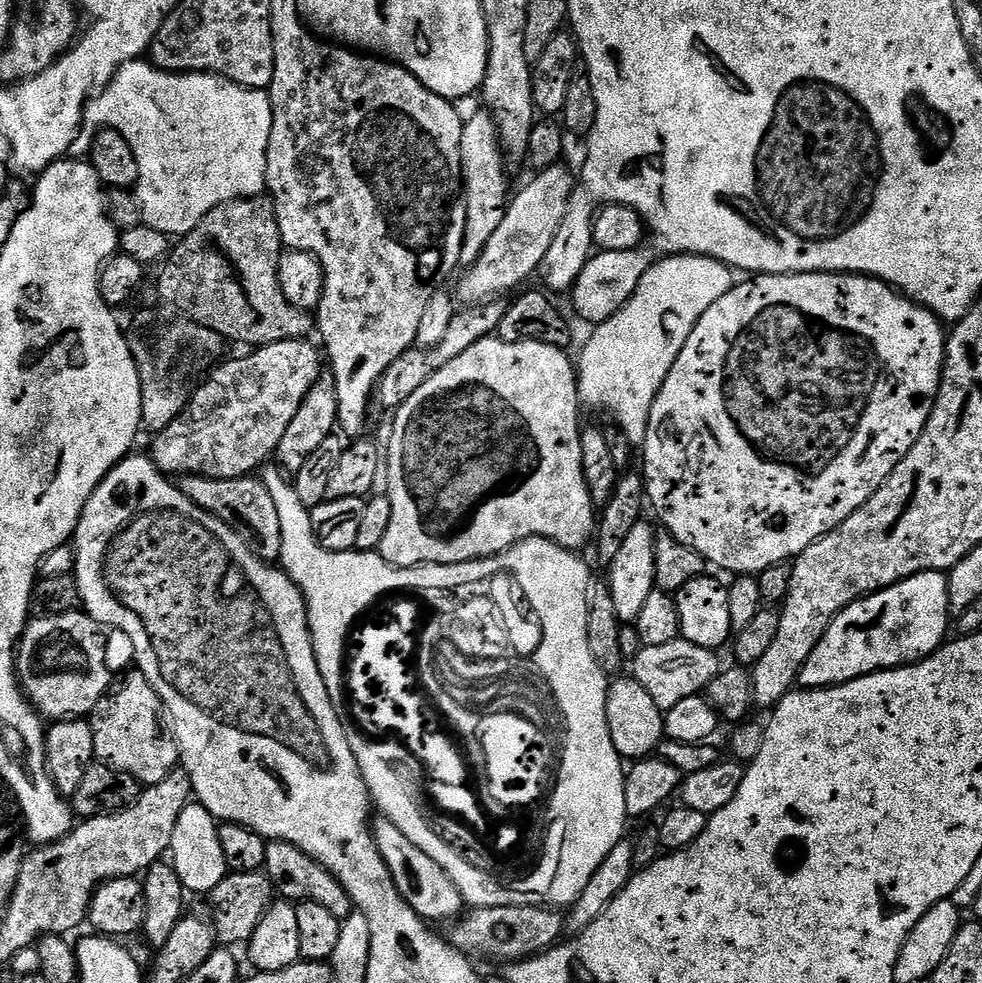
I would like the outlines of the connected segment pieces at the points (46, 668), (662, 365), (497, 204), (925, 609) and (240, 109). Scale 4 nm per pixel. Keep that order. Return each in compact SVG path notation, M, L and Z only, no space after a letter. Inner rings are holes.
M83 610L63 612L57 616L36 616L24 629L16 649L16 675L24 695L41 717L52 722L84 718L95 710L99 700L109 695L113 684L112 672L108 669L108 644L104 641L104 632L102 625Z
M672 254L664 261L653 263L652 269L642 278L642 282L634 290L634 294L626 302L626 306L622 306L622 310L618 310L618 314L614 314L605 324L595 325L592 337L588 340L588 345L580 352L580 360L578 356L578 383L580 386L580 402L585 409L601 408L604 412L609 412L611 419L615 425L626 432L626 437L634 446L643 445L646 438L646 430L650 422L650 410L654 406L654 398L658 394L658 390L662 386L662 382L666 382L666 374L670 374L670 366L674 366L674 362L678 358L678 354L682 350L682 346L686 346L686 338L690 338L690 334L694 330L694 326L698 322L698 318L702 318L702 314L706 314L706 310L710 310L710 306L714 302L718 302L718 298L722 298L722 294L726 294L734 286L733 269L723 264L720 260L715 260L709 256L689 256L687 254Z
M481 110L471 122L464 124L459 153L462 157L460 165L466 202L466 234L462 242L460 263L470 266L482 254L486 242L490 242L494 230L502 226L504 211L508 209L510 203L508 172L504 168L506 160L498 139L496 123L490 112Z
M919 572L880 592L873 592L862 600L855 600L834 617L818 646L814 646L814 654L806 658L806 666L802 666L800 671L799 687L830 688L834 684L856 680L859 676L869 676L872 672L883 672L885 668L902 668L927 660L945 643L948 616L950 617L948 577L943 572Z
M141 58L132 60L128 64L122 65L116 72L116 77L112 79L104 88L103 92L98 92L89 100L84 108L84 117L80 123L76 137L72 145L68 147L68 156L72 158L84 158L89 155L92 140L100 129L112 128L118 134L122 134L129 143L130 150L133 151L134 158L138 162L139 180L134 189L136 201L140 206L141 223L150 226L151 229L160 230L169 236L185 236L196 228L198 222L220 204L225 204L232 200L251 199L261 195L267 184L266 174L266 150L270 142L270 126L272 125L272 103L267 91L255 88L244 88L240 84L235 84L225 80L223 76L213 76L206 72L164 72L160 68L155 68L147 59Z

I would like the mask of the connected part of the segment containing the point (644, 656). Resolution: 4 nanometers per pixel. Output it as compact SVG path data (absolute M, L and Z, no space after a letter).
M683 638L674 642L666 642L666 646L650 646L644 648L635 660L631 661L631 675L658 702L662 709L670 709L685 698L701 695L708 683L722 671L722 663L711 648L694 646L694 642Z

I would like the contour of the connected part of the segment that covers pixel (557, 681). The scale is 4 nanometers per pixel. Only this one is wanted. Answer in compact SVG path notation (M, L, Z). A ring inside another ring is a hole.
M268 466L263 469L262 479L266 490L270 490L270 498L274 498L274 506L278 506L278 522L282 522L282 550L280 551L279 563L282 565L283 571L287 572L289 578L297 584L304 593L304 601L308 607L308 629L312 635L312 645L314 646L314 654L316 655L316 661L318 662L318 670L322 670L322 678L326 682L328 687L328 693L332 699L332 704L336 708L342 703L342 697L339 696L339 662L340 662L340 650L341 641L344 639L344 631L348 626L348 621L352 620L352 615L355 612L360 611L360 608L364 607L364 604L368 603L368 600L372 600L372 597L377 596L377 593L384 592L384 589L399 587L401 585L423 585L427 587L432 585L433 587L443 587L445 585L464 584L465 581L471 582L474 586L478 583L483 576L492 576L493 578L499 577L499 572L510 572L513 576L514 582L520 586L525 587L528 592L528 636L524 636L524 593L520 594L520 611L518 611L518 623L520 624L520 632L514 630L512 638L506 642L506 650L498 656L486 656L484 654L481 657L476 657L474 654L465 655L462 652L452 652L452 648L431 648L424 649L424 652L420 652L420 632L424 632L424 628L428 628L428 624L424 624L424 620L416 620L420 627L418 628L418 636L414 635L414 638L418 640L412 640L411 646L406 648L405 661L407 664L407 672L412 675L412 681L408 684L408 692L410 696L416 698L416 702L408 702L406 704L400 704L400 710L398 710L398 720L402 720L402 716L408 716L408 722L404 726L404 736L408 736L408 744L412 744L412 748L416 748L416 756L424 756L424 760L428 760L428 772L432 772L429 779L432 780L434 787L436 788L436 796L440 796L440 800L444 800L445 813L452 816L456 816L454 834L464 834L466 831L461 823L470 822L470 824L476 825L476 822L492 810L492 766L490 766L490 754L488 754L488 748L486 748L486 732L482 732L482 724L486 720L492 720L492 718L500 718L500 716L506 716L506 718L514 718L516 720L516 702L524 700L526 698L526 708L522 708L520 712L530 712L534 714L534 718L560 718L562 720L562 738L560 736L554 736L546 748L544 748L544 764L542 764L542 770L540 770L540 776L538 780L534 778L532 780L532 790L528 792L528 798L538 798L538 800L544 800L544 804L549 810L549 832L534 832L530 830L530 836L528 838L520 838L520 840L512 840L510 834L474 834L474 836L500 836L500 844L502 844L502 856L498 856L494 862L486 862L486 866L482 866L478 872L476 868L468 868L468 864L464 864L464 860L460 860L460 856L452 856L452 852L448 852L448 848L444 848L443 835L435 832L430 825L427 824L426 816L419 813L412 806L408 796L404 794L404 788L400 787L400 776L394 776L391 769L385 766L382 756L378 756L378 746L372 746L372 741L365 745L363 743L364 735L358 731L347 731L347 741L350 742L350 748L354 752L354 758L358 758L358 766L362 770L364 775L364 781L368 787L368 793L372 795L372 803L377 809L382 811L383 819L394 822L394 826L398 826L398 830L402 830L402 834L406 834L406 838L410 838L410 842L414 842L414 846L418 846L418 850L422 850L426 854L430 854L430 858L434 858L434 862L438 862L438 866L442 866L442 870L446 870L446 874L454 882L454 886L458 886L460 895L464 898L465 905L472 908L497 908L498 906L526 906L527 904L538 904L541 906L547 906L555 908L557 910L567 909L569 906L576 903L580 899L582 890L586 890L586 886L590 882L590 878L594 878L594 874L598 870L598 866L602 866L602 862L606 858L606 854L610 854L610 850L614 850L614 846L617 842L625 839L626 832L624 832L624 823L630 820L628 811L626 810L626 794L624 793L624 777L626 775L625 765L622 763L622 758L618 754L618 750L614 750L614 742L610 738L610 726L606 722L606 694L608 693L608 686L610 683L609 677L605 672L600 669L598 662L594 662L594 654L590 654L590 642L588 641L588 635L586 634L586 622L588 621L588 607L586 606L586 586L590 579L590 573L588 573L588 564L583 560L583 555L577 554L575 551L558 546L552 540L546 540L543 538L533 538L531 540L523 540L521 544L515 544L514 547L508 548L505 552L500 552L497 556L485 558L483 560L471 560L470 562L460 562L458 564L421 564L419 568L396 568L392 564L388 564L384 559L380 557L379 551L374 552L362 552L359 550L353 550L350 552L331 552L326 550L316 540L316 535L312 533L312 514L309 509L302 506L302 502L298 498L295 487L290 483L289 477L285 475L279 467ZM524 690L538 690L538 694L526 694L526 696L520 696L518 694L524 694ZM540 698L548 698L548 708L540 706ZM530 706L538 706L542 712L536 714L536 708L530 708Z

